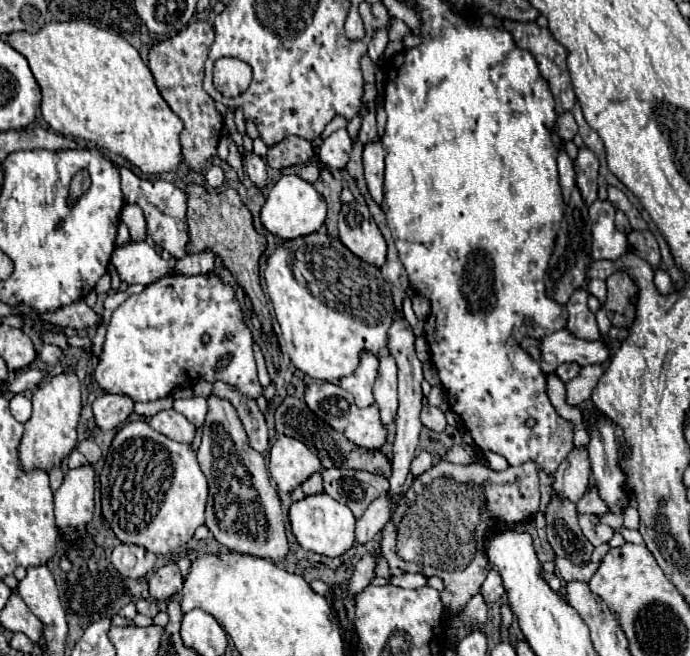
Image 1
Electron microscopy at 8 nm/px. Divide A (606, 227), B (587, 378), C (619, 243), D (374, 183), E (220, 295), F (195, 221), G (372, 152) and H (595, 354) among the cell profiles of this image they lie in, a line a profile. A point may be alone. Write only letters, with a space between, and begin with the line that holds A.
A C
B
D G
E
F
H

